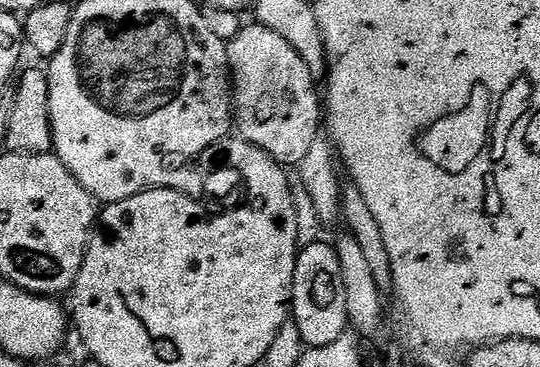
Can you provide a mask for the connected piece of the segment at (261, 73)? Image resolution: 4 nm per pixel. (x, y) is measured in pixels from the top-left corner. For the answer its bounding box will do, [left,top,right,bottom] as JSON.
[227,22,322,166]

